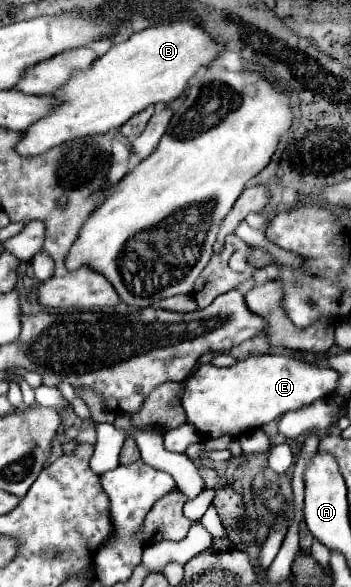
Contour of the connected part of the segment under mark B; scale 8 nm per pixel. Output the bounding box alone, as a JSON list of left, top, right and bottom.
[16,20,224,156]

